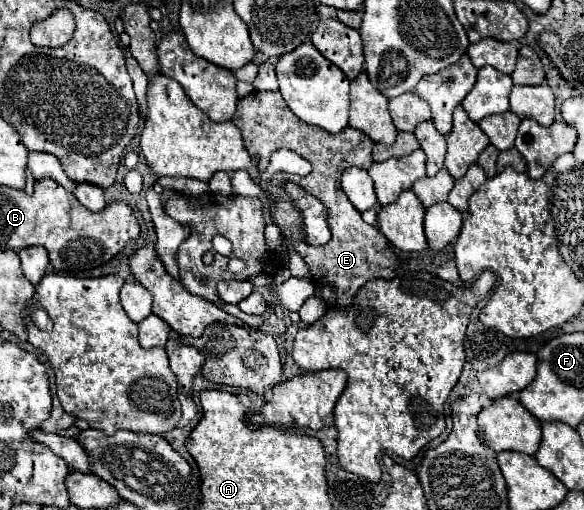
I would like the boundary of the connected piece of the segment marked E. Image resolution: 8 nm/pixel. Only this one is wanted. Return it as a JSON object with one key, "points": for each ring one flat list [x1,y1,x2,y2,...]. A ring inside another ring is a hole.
{"points":[[252,92,244,98,240,98,238,100,238,112,234,116,234,124,242,132,248,154,250,156,260,156,258,170,264,170,268,166,270,154,280,150,280,148,294,150,296,154,304,156,312,164,312,174,308,174,306,178,304,176,282,174,282,176,276,176,272,182,264,184,264,190,268,192,268,198,274,196,278,200,278,204,272,204,274,222,280,226,280,230,286,238,292,238,296,252,310,266,312,280,316,284,328,284,328,286,336,288,336,292,338,292,336,306,338,308,348,306,352,302,354,294,366,282,370,282,374,278,384,278,384,280,394,278,396,268,398,268,398,258,392,252,392,248,388,248,388,240,384,238,384,234,376,226,370,226,362,220,360,212,344,196,344,190,340,186,340,176,346,168,350,168,350,166,368,168,372,164,374,142,372,142,370,136,366,136,364,132,360,132,352,126,346,126,338,134,330,134,322,128,308,126,296,114,292,114,292,110,282,100,280,92],[288,180,296,180,296,184,300,184,306,192,310,192,312,196,318,196,326,204,328,224,330,224,330,230,332,230,332,240,328,244,310,246,304,240,304,236,302,236,304,234,302,214,292,204,292,198,282,188]]}

